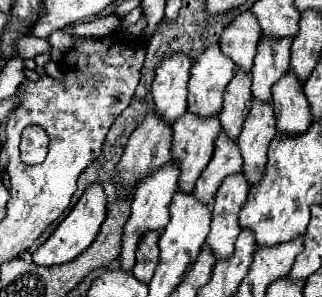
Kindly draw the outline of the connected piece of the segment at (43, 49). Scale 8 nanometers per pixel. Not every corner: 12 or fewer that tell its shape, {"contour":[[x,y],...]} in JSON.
{"contour":[[25,35],[17,41],[19,57],[51,53],[47,39]]}

